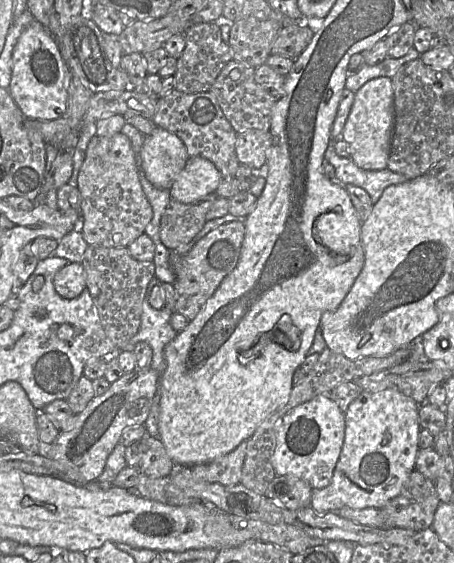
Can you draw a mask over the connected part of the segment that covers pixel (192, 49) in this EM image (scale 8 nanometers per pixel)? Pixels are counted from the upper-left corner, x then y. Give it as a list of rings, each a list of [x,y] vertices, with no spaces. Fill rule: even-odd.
[[[216,22],[192,24],[183,35],[185,48],[177,59],[175,89],[189,94],[209,91],[222,69],[233,59],[232,50],[229,44],[223,41]]]

